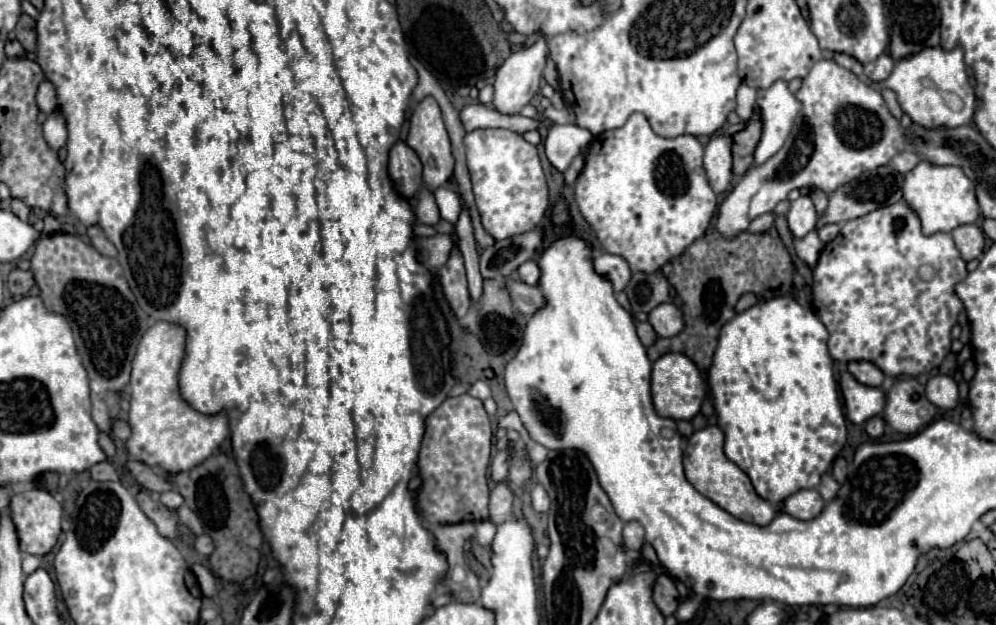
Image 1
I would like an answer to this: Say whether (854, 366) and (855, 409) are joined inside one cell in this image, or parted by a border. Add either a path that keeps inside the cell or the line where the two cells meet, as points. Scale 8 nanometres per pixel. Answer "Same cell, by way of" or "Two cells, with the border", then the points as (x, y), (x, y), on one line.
Two cells, with the border (846, 370), (849, 371), (860, 383), (863, 383), (864, 385), (869, 385), (870, 387), (884, 387)

